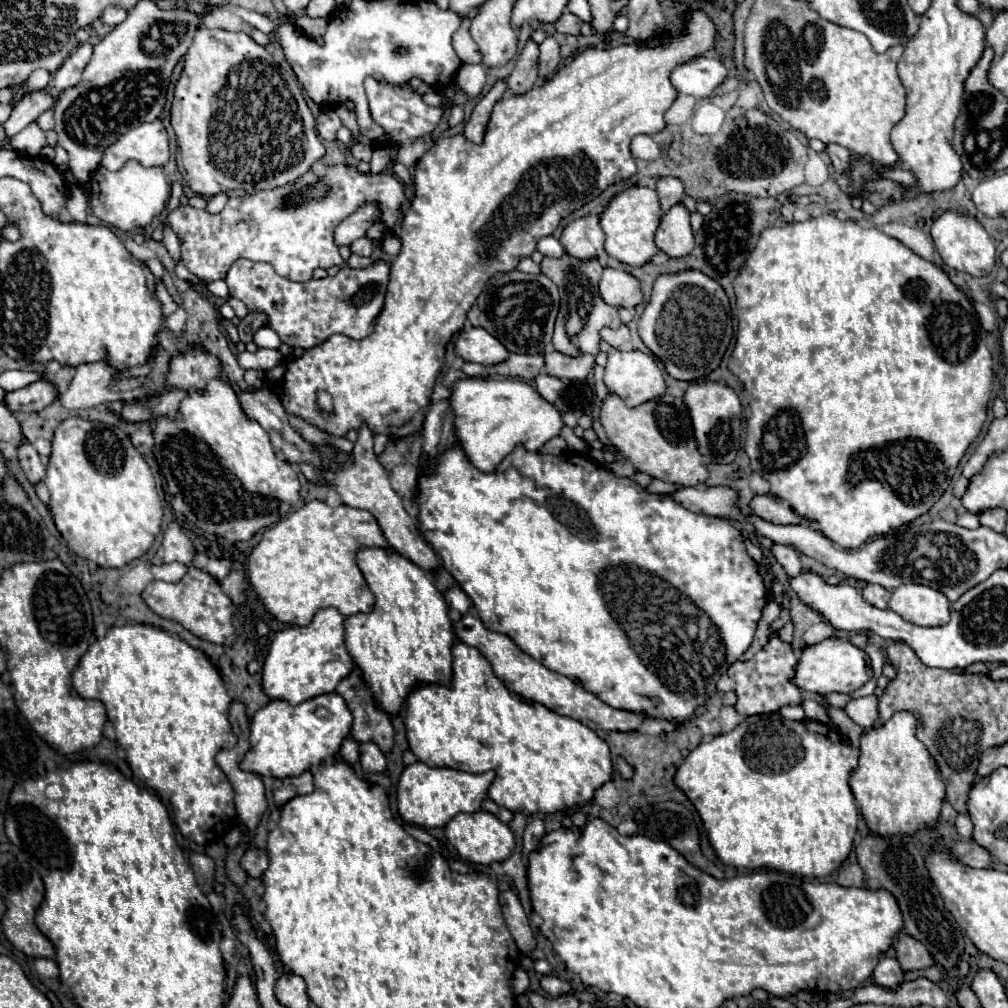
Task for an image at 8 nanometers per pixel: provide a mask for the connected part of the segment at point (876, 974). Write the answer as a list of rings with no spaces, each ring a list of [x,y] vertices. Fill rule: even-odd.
[[[881,956],[875,970],[873,970],[873,980],[879,984],[879,986],[885,986],[885,988],[893,988],[897,982],[901,982],[903,978],[903,972],[899,968],[899,962],[895,958],[889,958],[889,956]]]

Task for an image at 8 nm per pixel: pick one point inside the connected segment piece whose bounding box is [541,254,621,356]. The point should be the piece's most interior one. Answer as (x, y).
(583, 314)

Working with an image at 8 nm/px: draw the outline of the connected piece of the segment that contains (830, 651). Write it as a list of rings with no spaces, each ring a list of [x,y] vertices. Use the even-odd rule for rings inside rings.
[[[827,638],[815,646],[809,646],[803,650],[797,668],[795,668],[795,676],[793,682],[795,686],[799,686],[803,692],[813,692],[813,694],[831,694],[831,692],[853,692],[857,688],[861,688],[867,680],[871,678],[871,668],[867,666],[867,654],[853,646],[851,642],[843,640],[843,638]]]

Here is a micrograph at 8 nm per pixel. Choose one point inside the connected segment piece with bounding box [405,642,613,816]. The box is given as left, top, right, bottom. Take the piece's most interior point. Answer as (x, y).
(543, 762)

